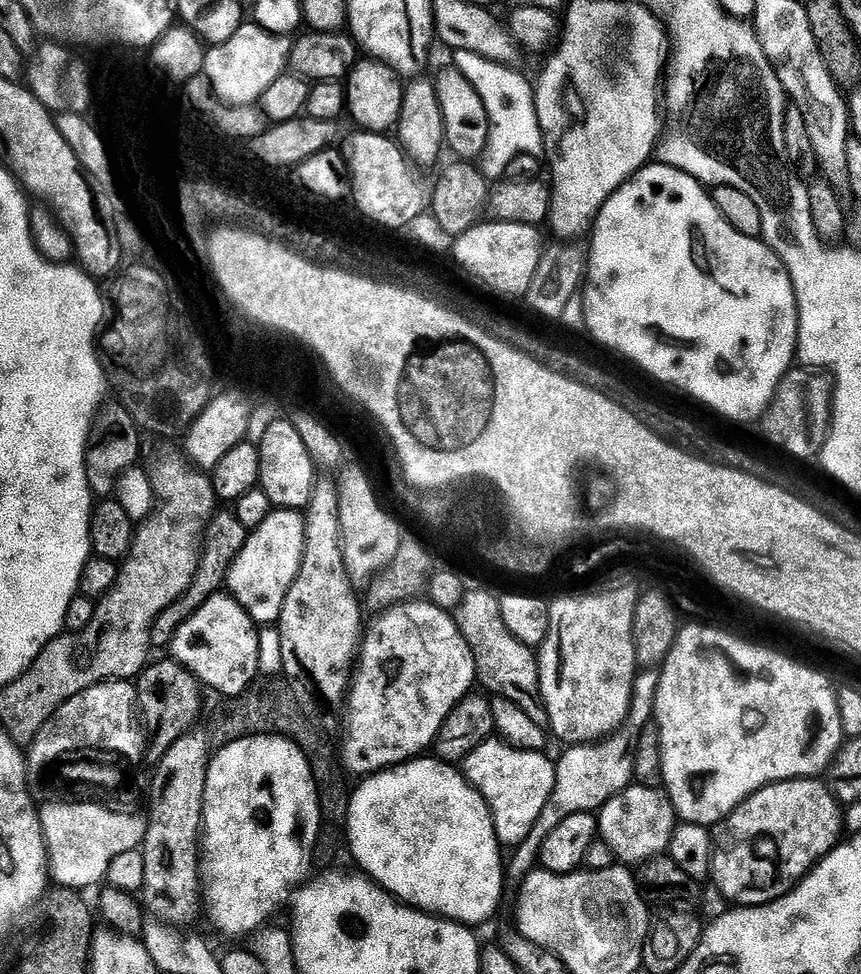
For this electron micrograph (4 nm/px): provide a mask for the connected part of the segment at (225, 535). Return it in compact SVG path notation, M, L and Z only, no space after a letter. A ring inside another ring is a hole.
M217 511L208 524L204 534L202 551L200 553L200 565L196 568L196 576L190 582L190 586L180 595L175 602L154 622L152 627L153 649L171 649L174 634L182 630L184 623L190 619L197 610L202 607L212 596L217 595L227 585L228 572L232 569L232 563L238 558L242 546L246 546L249 529L232 512Z

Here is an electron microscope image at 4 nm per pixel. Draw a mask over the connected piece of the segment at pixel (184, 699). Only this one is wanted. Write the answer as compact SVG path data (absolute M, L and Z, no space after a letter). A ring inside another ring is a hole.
M165 658L149 663L135 681L138 712L142 717L143 727L152 735L152 749L147 749L146 756L152 762L159 762L178 742L178 738L189 735L200 716L200 692L202 685L195 674L186 670L177 660ZM148 727L148 728L147 728Z

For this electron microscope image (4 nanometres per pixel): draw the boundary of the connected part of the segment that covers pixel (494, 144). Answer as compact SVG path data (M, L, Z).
M480 56L476 59L476 64L457 64L454 67L466 74L486 106L488 143L478 164L484 177L488 180L501 179L506 168L520 156L543 157L544 139L537 116L535 87L530 82L504 84L508 80L509 69Z

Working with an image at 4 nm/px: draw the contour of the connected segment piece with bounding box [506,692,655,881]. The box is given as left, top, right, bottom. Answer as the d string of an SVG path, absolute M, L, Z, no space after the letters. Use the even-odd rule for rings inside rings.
M635 693L627 718L611 736L590 745L571 745L559 755L559 759L564 761L564 764L558 760L555 761L554 790L546 806L542 806L542 814L538 814L538 822L534 822L534 830L526 834L522 843L515 845L513 852L516 853L509 860L507 857L506 876L509 881L516 878L518 880L519 876L528 875L537 867L542 846L554 830L554 826L558 826L566 818L579 812L599 813L604 804L610 802L610 798L614 798L621 790L633 783L632 762L637 740L645 726L651 723L654 711L655 695L653 693Z

